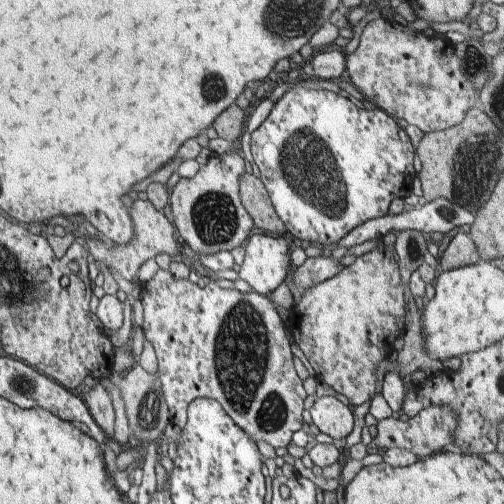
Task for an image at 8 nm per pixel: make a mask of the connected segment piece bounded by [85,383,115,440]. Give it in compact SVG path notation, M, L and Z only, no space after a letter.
M100 384L90 388L85 394L85 403L96 424L106 432L106 436L113 440L114 436L114 408L108 391Z

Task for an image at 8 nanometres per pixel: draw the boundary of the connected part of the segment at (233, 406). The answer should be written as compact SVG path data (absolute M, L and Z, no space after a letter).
M160 269L150 282L142 285L139 299L144 308L141 328L157 356L157 374L162 384L162 396L168 406L170 423L183 429L188 422L190 402L208 397L222 404L226 414L252 440L264 440L275 449L290 444L292 434L302 428L304 400L308 394L304 390L303 380L294 370L292 344L286 336L286 324L268 297L256 291L242 293L236 289L221 288L213 277L201 288L189 279L177 278L171 270Z

